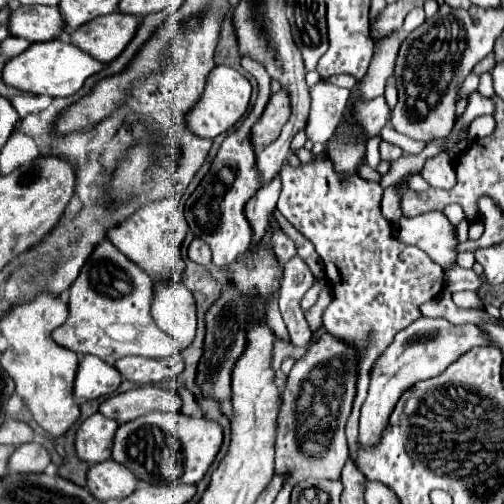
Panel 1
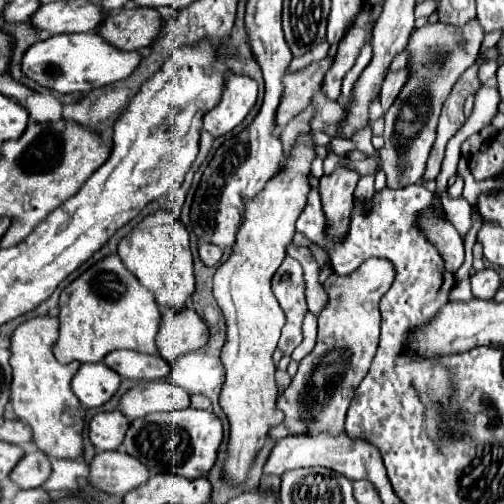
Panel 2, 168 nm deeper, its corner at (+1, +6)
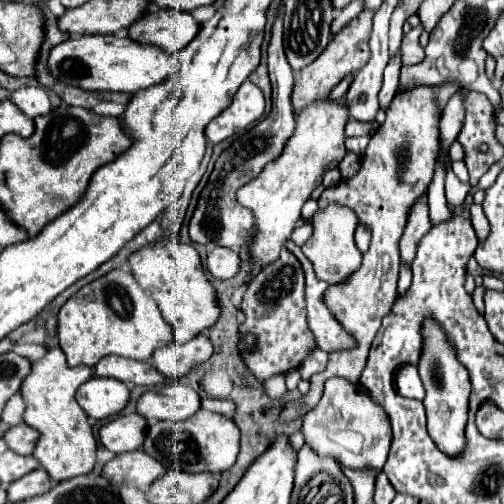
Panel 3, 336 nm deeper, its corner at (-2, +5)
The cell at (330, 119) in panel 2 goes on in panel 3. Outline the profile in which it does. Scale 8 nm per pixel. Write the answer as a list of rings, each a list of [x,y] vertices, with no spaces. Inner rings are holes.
[[[350,119],[346,125],[346,137],[354,137],[354,135],[374,135],[376,131],[376,123],[360,123]]]

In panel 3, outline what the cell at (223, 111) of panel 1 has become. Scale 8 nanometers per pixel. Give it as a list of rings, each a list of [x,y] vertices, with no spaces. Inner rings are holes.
[[[244,81],[238,93],[234,95],[230,107],[222,111],[218,117],[214,117],[210,125],[206,125],[204,135],[212,143],[220,143],[232,137],[234,133],[246,129],[262,115],[264,115],[264,95],[260,87],[256,87],[252,81]]]

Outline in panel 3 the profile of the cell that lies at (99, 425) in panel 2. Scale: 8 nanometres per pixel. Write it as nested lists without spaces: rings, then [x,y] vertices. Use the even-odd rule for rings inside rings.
[[[138,413],[116,417],[100,429],[100,443],[116,455],[124,451],[136,451],[144,443],[146,429],[148,423]]]

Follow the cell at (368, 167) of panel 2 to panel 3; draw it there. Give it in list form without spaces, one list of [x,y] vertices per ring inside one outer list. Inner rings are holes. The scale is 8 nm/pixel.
[[[446,83],[440,87],[422,87],[412,89],[408,93],[402,93],[394,97],[386,111],[386,123],[378,127],[378,131],[372,135],[368,149],[362,157],[362,165],[356,177],[340,181],[334,187],[328,187],[320,199],[318,207],[328,205],[344,205],[350,207],[356,217],[358,225],[364,225],[370,233],[370,249],[362,257],[362,267],[352,273],[352,277],[346,283],[328,287],[324,299],[328,309],[334,313],[334,317],[340,321],[340,325],[358,341],[360,347],[352,351],[340,351],[330,353],[328,367],[314,375],[310,379],[310,391],[300,399],[286,405],[282,411],[282,421],[292,421],[298,415],[304,415],[308,409],[312,409],[324,391],[324,381],[328,377],[344,377],[350,383],[360,379],[360,373],[364,371],[370,345],[380,329],[382,319],[390,313],[398,291],[398,271],[400,271],[400,253],[398,253],[398,241],[404,233],[404,225],[408,219],[408,209],[428,191],[428,185],[432,183],[434,163],[438,155],[438,107],[434,101],[446,101],[458,91],[456,83]]]

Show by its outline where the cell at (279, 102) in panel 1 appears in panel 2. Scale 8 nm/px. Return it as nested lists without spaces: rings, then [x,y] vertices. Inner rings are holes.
[[[311,64],[299,72],[291,72],[283,76],[283,94],[281,104],[277,108],[275,128],[283,130],[291,118],[295,118],[301,110],[305,110],[311,102],[311,96],[321,88],[321,80],[329,66]]]

